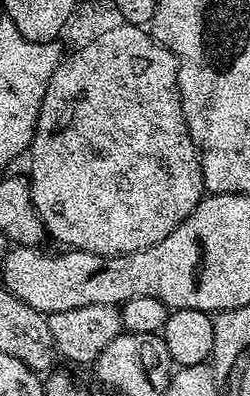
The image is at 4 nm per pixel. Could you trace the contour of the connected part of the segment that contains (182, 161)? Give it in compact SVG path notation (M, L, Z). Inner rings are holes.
M125 24L120 28L111 29L90 42L81 45L75 52L63 59L60 66L50 78L46 88L45 99L42 100L40 115L37 118L36 135L31 144L32 174L32 203L38 216L44 222L45 231L52 234L68 248L85 250L91 254L133 254L139 250L158 244L158 240L166 240L186 216L205 197L206 189L203 180L203 168L200 166L200 153L186 128L186 120L182 112L180 89L176 79L176 58L163 44L157 42L147 29Z

